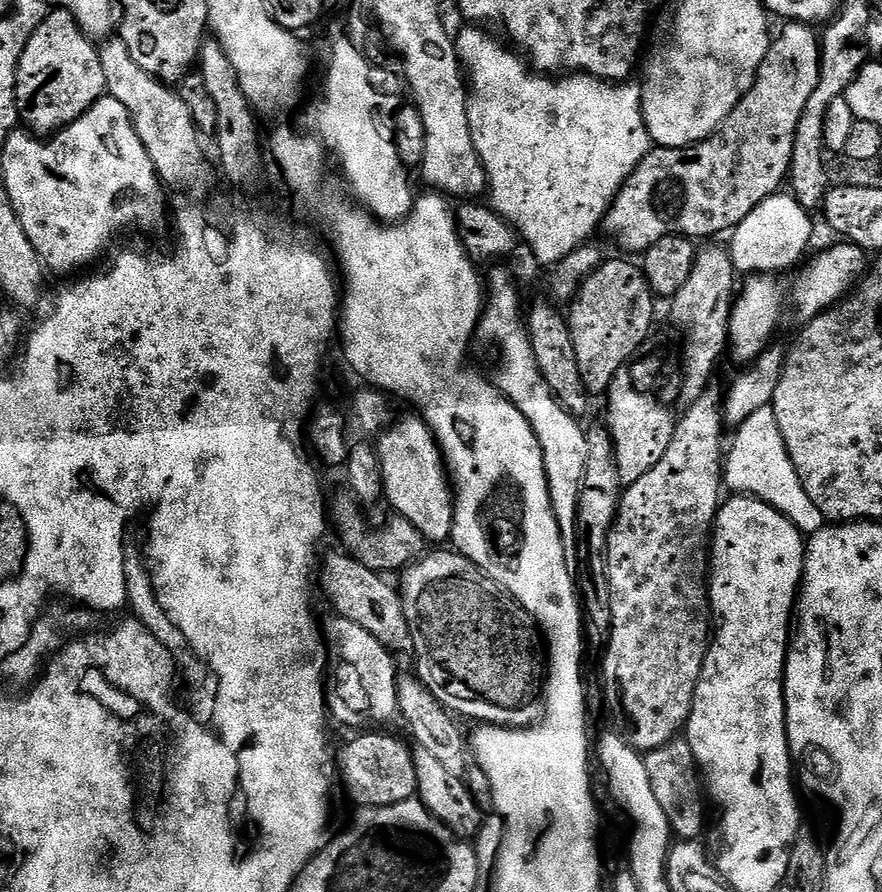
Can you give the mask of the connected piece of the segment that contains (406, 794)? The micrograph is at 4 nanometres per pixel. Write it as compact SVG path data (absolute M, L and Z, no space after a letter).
M368 730L357 736L360 737L350 741L340 752L340 780L353 805L377 808L413 799L417 795L413 751L398 737L387 736L384 730Z

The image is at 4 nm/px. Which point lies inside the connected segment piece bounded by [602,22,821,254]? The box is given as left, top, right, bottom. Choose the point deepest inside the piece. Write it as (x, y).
(706, 188)

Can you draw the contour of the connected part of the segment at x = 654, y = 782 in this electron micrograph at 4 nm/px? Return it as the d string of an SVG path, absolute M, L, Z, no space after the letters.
M677 738L668 744L656 748L644 756L646 774L650 775L650 787L653 788L654 798L662 806L668 816L675 833L687 832L689 839L696 840L706 824L706 808L704 806L704 790L700 779L700 765L694 758L694 750L687 739Z

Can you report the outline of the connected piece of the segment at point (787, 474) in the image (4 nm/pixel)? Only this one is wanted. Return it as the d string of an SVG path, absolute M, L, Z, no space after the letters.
M771 406L754 410L754 414L750 414L735 432L736 437L733 440L731 437L726 452L723 483L727 487L729 484L733 493L753 496L774 506L774 510L782 513L801 534L811 534L825 527L822 510L810 502L810 494L806 494L794 470L794 462L790 462L786 442L782 442L782 430L778 430L778 418L774 418Z

